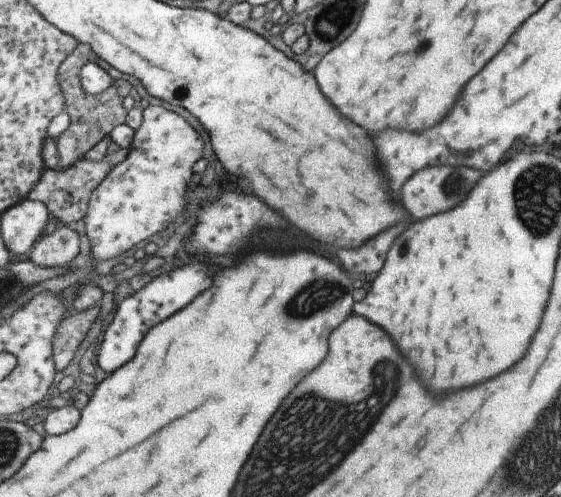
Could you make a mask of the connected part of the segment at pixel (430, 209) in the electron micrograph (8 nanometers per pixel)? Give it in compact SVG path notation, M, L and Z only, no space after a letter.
M467 166L423 168L423 172L415 172L415 176L411 176L411 180L407 180L407 184L403 184L403 192L399 192L401 204L411 214L413 220L427 218L437 212L445 212L445 210L457 206L463 200L463 196L467 196L467 192L477 184L479 176L483 176L483 173L473 170L473 168L467 168Z

